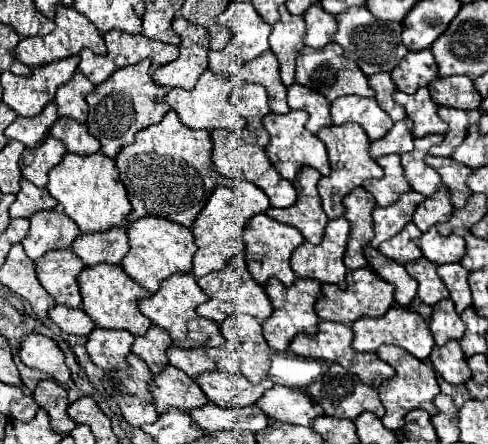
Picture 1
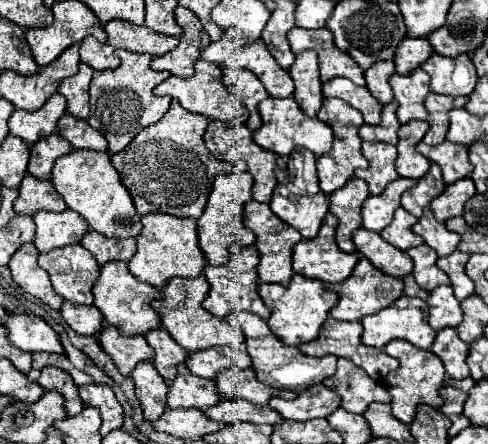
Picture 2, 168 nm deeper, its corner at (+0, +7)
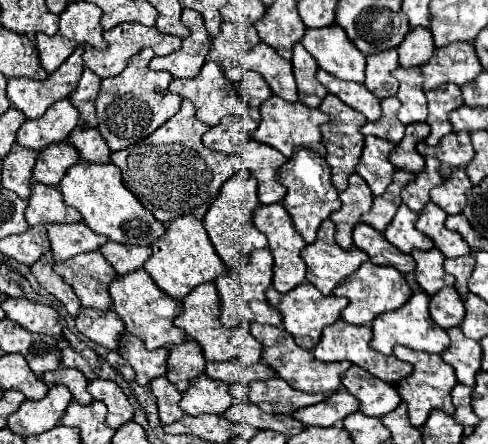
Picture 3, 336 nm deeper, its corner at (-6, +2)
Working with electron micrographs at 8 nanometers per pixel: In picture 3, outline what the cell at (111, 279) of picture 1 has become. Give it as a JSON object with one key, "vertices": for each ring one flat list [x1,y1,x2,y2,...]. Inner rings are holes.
{"vertices":[[144,268,134,270,126,276,118,276,110,282,110,298,112,298,112,310,120,316,120,320,126,326,126,332,142,338,148,350,154,348,170,348,184,340,184,330,174,326,174,318,182,312,182,306,178,300,168,298,148,276]]}

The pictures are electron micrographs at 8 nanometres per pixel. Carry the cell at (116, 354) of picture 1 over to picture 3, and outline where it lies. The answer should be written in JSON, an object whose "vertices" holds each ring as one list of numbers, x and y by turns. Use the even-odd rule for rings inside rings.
{"vertices":[[124,332,120,336,120,354,134,368,136,382,140,386,148,386,150,380,166,374,166,358,168,358,166,348,146,350,140,338]]}

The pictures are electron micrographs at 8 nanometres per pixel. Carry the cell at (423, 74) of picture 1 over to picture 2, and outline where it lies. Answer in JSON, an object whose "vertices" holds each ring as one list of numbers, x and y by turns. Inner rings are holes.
{"vertices":[[404,37,396,49,394,63,398,73,410,73,420,67,434,53,426,37]]}

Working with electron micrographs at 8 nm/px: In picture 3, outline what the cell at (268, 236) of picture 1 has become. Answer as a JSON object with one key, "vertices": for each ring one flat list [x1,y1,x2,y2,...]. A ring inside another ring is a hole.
{"vertices":[[270,204,270,206,258,206,254,210,254,224,260,232,266,234,268,238,268,250,274,256,274,282,272,286,280,292,286,294,292,288,296,288,298,284,304,282,304,274,306,274,306,264,300,258,300,250,306,246,306,242,300,238,300,234,296,234,296,228,292,226,290,216,286,214,284,206,278,204]]}

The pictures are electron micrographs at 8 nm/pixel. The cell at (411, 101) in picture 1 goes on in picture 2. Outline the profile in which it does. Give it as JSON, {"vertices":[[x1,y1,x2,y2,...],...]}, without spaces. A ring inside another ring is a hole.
{"vertices":[[414,69,408,75,398,75,394,73,390,77,390,85,394,91,394,99,398,101,398,111,396,117,404,125,412,119,426,119,428,113,422,107,422,101,426,93,430,93,430,79,424,69]]}

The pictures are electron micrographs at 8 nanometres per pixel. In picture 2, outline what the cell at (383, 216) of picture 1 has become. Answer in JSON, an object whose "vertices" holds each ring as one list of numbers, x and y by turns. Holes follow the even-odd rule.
{"vertices":[[398,177,380,195,370,195,362,207,362,227,380,233,386,225,390,225,394,211,400,207,400,195,414,183,416,181,412,179]]}

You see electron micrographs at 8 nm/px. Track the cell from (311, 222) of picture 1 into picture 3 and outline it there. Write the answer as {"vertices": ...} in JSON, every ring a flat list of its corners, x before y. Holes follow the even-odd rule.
{"vertices":[[296,150,296,154,278,170,278,182,284,184,288,190,282,204,290,214,294,228,302,234,306,244,312,244,322,220,326,220,332,212,340,208,338,190,330,182,330,166,320,154,312,150]]}

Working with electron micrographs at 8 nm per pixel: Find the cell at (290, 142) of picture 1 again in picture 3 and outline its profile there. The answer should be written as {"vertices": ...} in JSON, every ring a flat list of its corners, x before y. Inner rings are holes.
{"vertices":[[270,96,262,106,260,106,260,114,262,114,262,120,258,124,258,128,254,130,254,140,262,142,262,144,268,144,276,150,280,150,286,158,292,156,294,148,308,148,308,150,316,150,316,154,324,156,326,150,324,150,324,144,322,144,322,134,320,134,320,126,324,122,328,122,328,116,318,110,318,108,308,108,304,106,302,102,296,102,296,104,290,104,278,96]]}

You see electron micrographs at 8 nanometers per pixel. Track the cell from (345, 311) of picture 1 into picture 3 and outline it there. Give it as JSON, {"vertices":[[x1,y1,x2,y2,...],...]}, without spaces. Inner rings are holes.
{"vertices":[[364,262,344,284,340,284,334,290,334,296,344,296,350,300,348,306,342,310,342,320,346,320,348,324,362,326,362,324,370,324,378,314,396,310,402,304,406,304,406,300,412,296,412,290,410,290,408,282,404,280,404,276,396,268]]}

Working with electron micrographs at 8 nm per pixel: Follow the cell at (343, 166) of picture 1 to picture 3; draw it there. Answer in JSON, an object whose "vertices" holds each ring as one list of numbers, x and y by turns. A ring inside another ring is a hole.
{"vertices":[[328,94,322,100,320,110,324,110,324,114,330,116,330,124,322,126,322,136,324,136,324,146,326,146,326,162,332,170,332,184,336,186,338,192,344,192,348,188,348,176,356,172,356,166,360,162,360,154,364,146,364,136,360,134,360,128,366,124,366,118,364,114,346,106,342,100,338,100,332,94]]}

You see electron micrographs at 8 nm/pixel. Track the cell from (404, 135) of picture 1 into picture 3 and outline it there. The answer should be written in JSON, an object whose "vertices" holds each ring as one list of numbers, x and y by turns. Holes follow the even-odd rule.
{"vertices":[[384,98,382,100,382,116,376,122,366,122,366,126,360,130,364,136,378,136,384,140,390,140,398,144,404,136,404,124,398,122,396,112,400,108,398,98]]}

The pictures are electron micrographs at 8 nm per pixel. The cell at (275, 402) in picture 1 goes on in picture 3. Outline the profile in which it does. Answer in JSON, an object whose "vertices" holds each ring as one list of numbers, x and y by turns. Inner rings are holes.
{"vertices":[[336,392,336,394,328,396,324,402,296,410,292,416,296,420,304,422,304,426,328,428,328,426,342,422,348,414,352,414,356,410,358,410,358,402,354,396,350,396,348,392]]}

